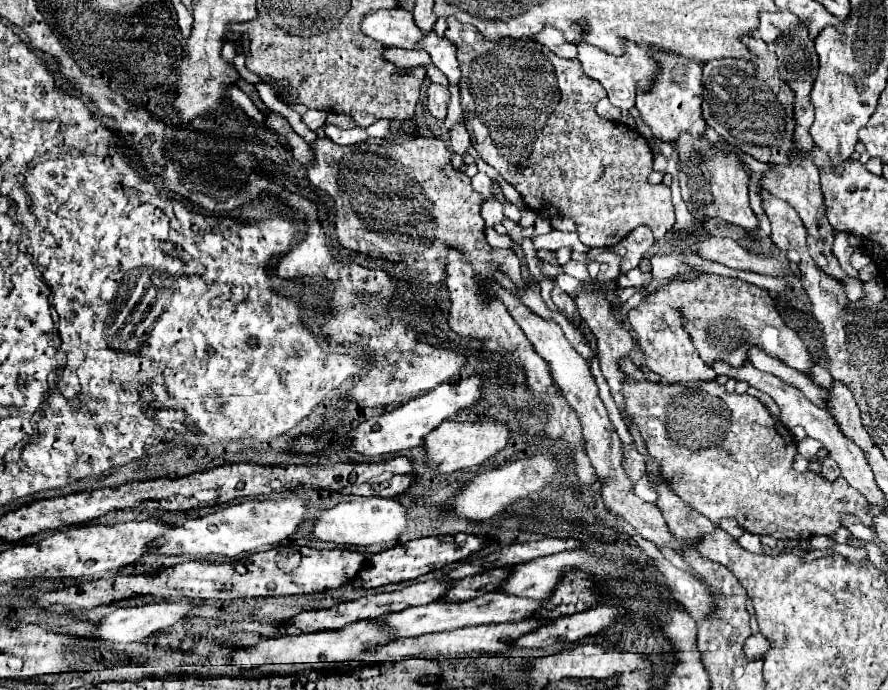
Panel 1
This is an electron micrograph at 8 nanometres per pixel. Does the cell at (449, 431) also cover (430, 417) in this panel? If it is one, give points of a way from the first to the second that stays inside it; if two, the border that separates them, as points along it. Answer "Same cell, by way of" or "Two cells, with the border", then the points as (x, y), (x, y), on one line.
Two cells, with the border (421, 445), (423, 438), (431, 430), (434, 430), (445, 420), (451, 419)

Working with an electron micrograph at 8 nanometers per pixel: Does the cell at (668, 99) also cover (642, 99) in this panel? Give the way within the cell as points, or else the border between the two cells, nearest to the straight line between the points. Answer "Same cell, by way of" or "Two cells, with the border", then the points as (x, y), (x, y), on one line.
Same cell, by way of (656, 103)

